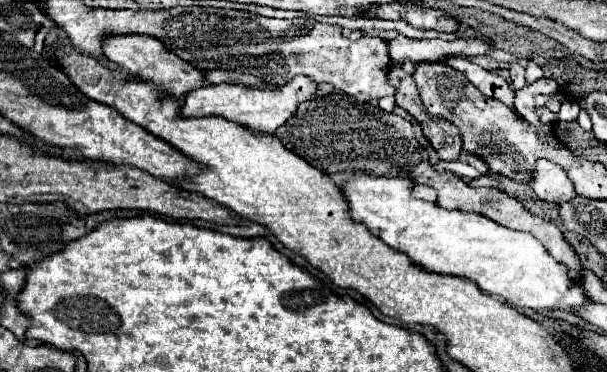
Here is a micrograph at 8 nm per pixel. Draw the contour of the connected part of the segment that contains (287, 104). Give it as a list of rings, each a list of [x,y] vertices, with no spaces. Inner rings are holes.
[[[296,76],[290,84],[276,90],[260,90],[246,88],[242,84],[210,84],[190,92],[180,108],[186,118],[204,118],[204,116],[220,116],[230,122],[236,122],[248,130],[274,134],[278,126],[282,126],[298,108],[300,102],[316,98],[316,84],[306,76]]]

